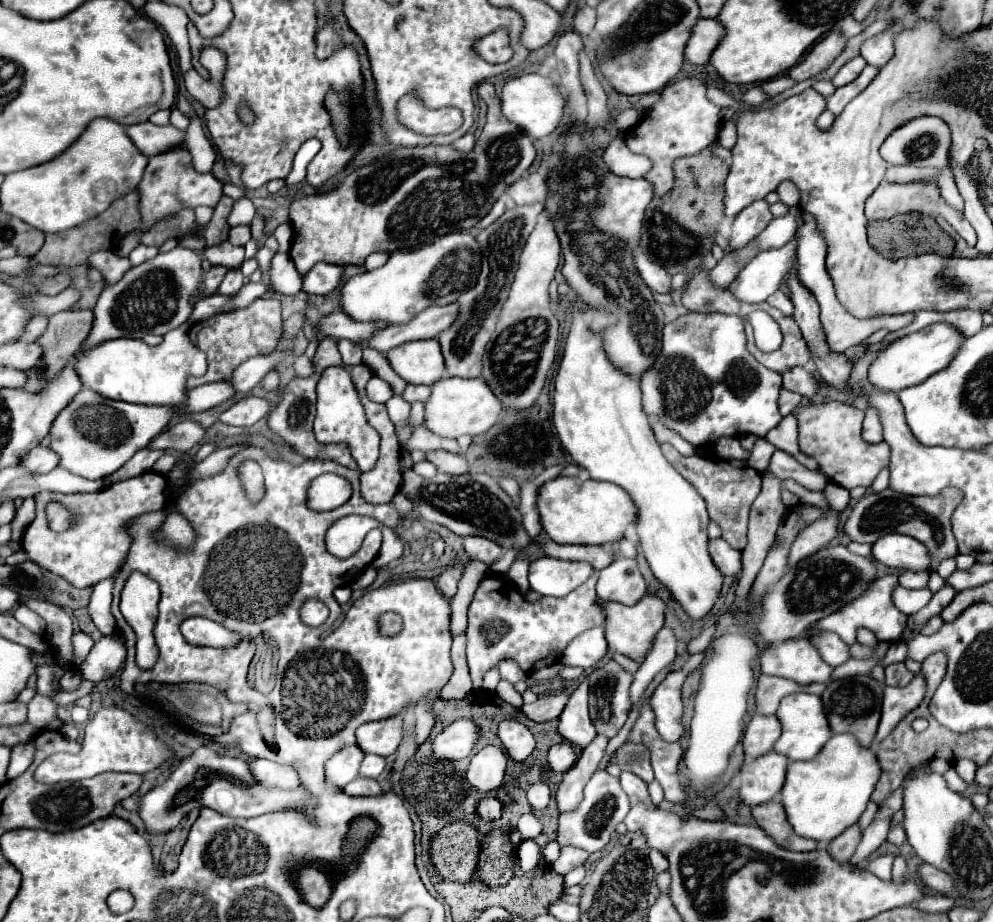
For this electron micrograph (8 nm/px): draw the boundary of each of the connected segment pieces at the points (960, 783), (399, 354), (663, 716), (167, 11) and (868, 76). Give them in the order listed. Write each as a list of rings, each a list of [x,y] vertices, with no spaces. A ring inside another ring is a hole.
[[[949,768],[949,770],[943,774],[943,778],[947,780],[949,788],[955,790],[955,792],[959,792],[959,794],[963,794],[963,792],[967,790],[967,786],[969,786],[969,784],[967,784],[967,782],[965,782],[957,772],[955,772],[955,768]]]
[[[417,340],[405,342],[385,354],[391,362],[395,374],[399,374],[409,384],[427,384],[443,378],[445,364],[437,340]]]
[[[703,652],[689,656],[679,670],[673,670],[667,674],[667,678],[657,686],[657,690],[649,698],[651,710],[655,714],[655,728],[665,742],[677,742],[683,734],[683,726],[681,726],[681,714],[683,714],[681,684],[689,676],[691,670],[701,666],[703,658],[705,658]]]
[[[147,2],[143,6],[143,14],[153,20],[155,24],[159,24],[167,36],[171,38],[171,42],[177,46],[179,52],[179,66],[181,72],[187,74],[193,66],[191,66],[191,52],[189,52],[189,40],[187,40],[187,14],[177,8],[177,6],[167,6],[163,2]]]
[[[865,66],[863,74],[859,74],[857,80],[853,80],[851,84],[843,86],[843,88],[837,88],[835,94],[831,98],[827,98],[827,110],[831,110],[835,116],[839,116],[843,112],[843,108],[857,96],[861,94],[869,84],[871,80],[879,74],[879,68],[877,66]]]

